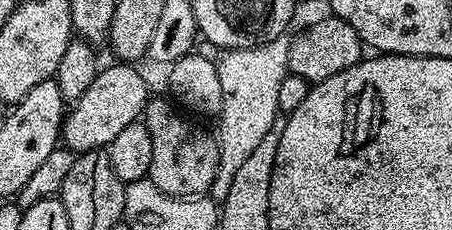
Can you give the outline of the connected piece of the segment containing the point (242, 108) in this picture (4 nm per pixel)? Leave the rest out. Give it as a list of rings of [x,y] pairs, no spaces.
[[[280,36],[253,48],[230,49],[218,59],[223,102],[217,113],[219,126],[215,131],[215,138],[220,146],[220,166],[215,182],[207,193],[218,204],[226,200],[236,171],[243,166],[278,119],[280,83],[289,74],[289,41],[288,37]]]

